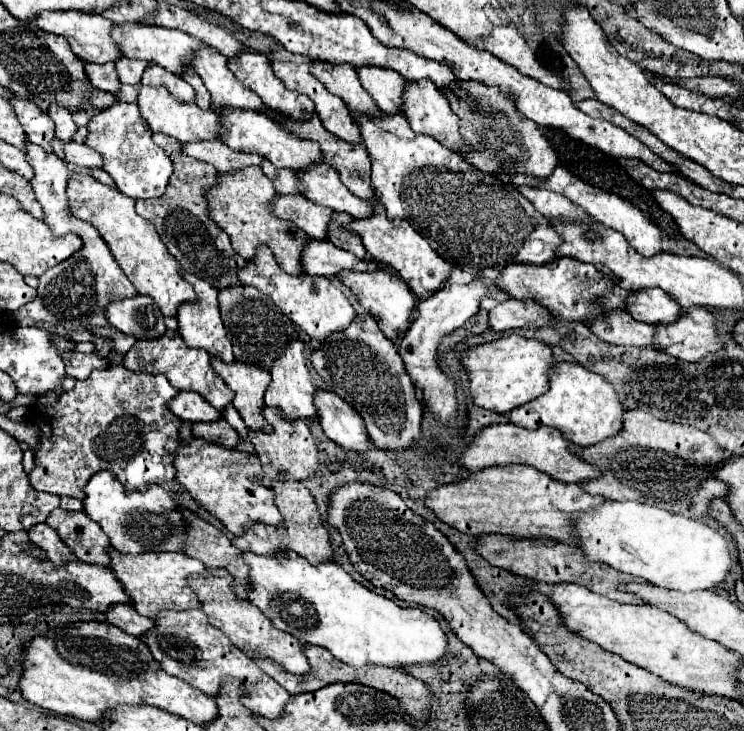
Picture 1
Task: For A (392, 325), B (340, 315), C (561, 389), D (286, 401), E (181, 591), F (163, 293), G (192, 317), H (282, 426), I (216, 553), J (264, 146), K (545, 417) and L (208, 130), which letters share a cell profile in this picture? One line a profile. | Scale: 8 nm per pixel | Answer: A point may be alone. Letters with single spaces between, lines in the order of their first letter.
A
B
C K
D
E
F
G
H
I
J
L

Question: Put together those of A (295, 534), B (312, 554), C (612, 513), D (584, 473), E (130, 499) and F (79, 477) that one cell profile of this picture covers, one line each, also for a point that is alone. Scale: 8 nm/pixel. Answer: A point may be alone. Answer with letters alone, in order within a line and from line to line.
A B
C
D
E
F

